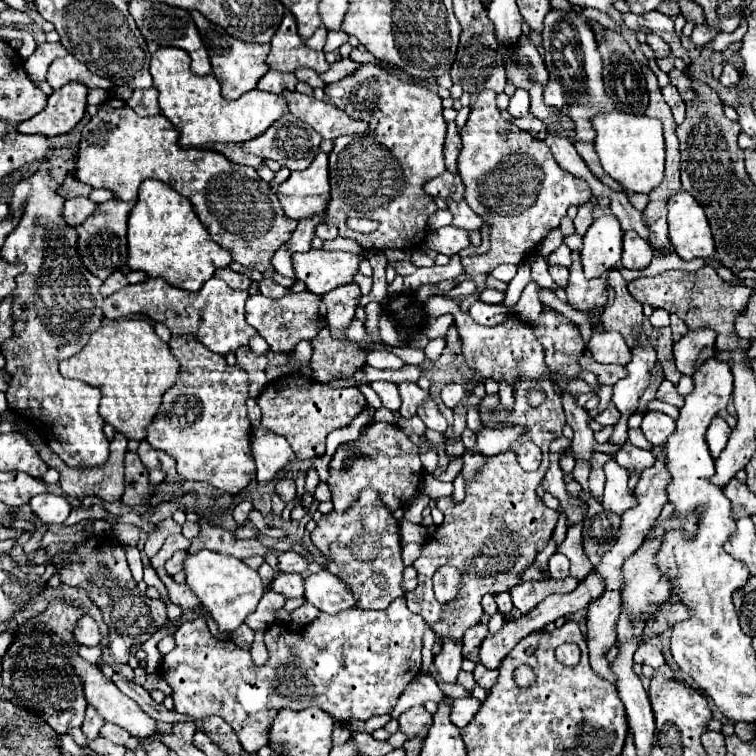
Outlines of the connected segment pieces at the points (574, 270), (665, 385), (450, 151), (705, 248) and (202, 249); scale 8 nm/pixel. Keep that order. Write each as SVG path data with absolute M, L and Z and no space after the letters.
M572 252L570 280L566 286L566 296L572 308L576 310L592 310L594 306L602 306L608 298L608 288L604 278L586 280L580 264L580 252Z
M662 380L660 388L656 392L656 398L662 402L668 402L668 404L674 404L676 408L682 408L682 404L684 404L684 396L676 392L676 386L670 380Z
M448 122L448 132L446 132L446 144L444 144L444 158L446 158L446 168L450 172L458 172L456 170L456 158L458 158L458 152L460 152L460 134L458 134L458 128L454 122Z
M686 190L668 202L668 228L670 242L682 260L710 258L716 252L706 214Z
M160 180L142 182L138 202L128 218L130 270L142 270L152 278L164 278L176 288L198 292L218 268L226 268L230 262L230 252L210 238L192 204L182 194Z

